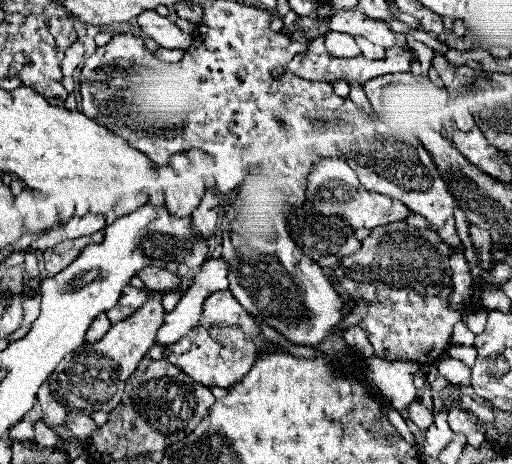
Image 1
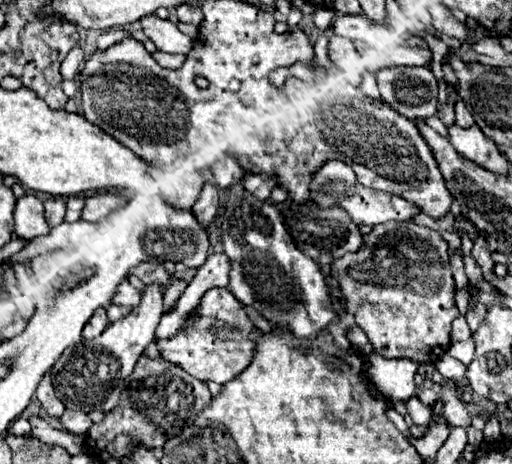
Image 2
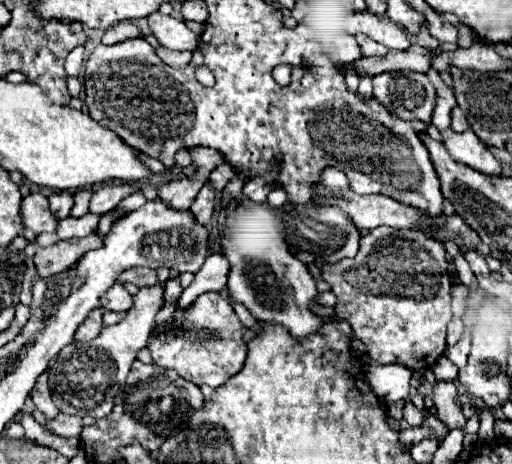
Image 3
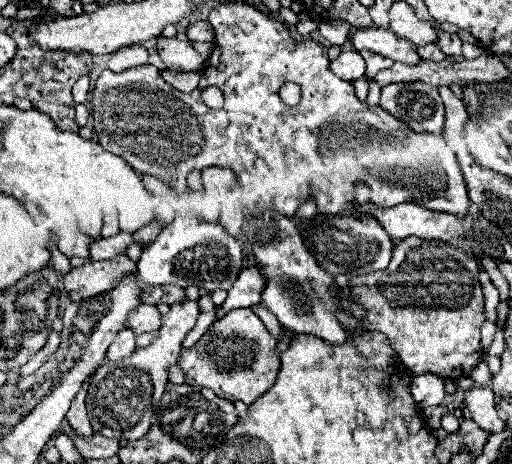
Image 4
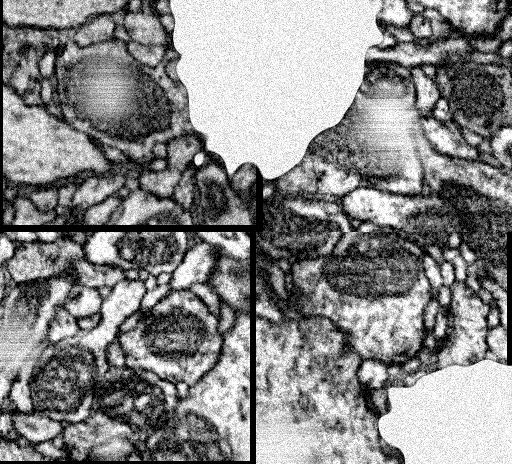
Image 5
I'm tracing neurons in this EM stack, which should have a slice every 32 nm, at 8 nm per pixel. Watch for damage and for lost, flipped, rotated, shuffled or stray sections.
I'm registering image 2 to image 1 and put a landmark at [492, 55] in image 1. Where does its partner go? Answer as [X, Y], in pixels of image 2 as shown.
[504, 49]

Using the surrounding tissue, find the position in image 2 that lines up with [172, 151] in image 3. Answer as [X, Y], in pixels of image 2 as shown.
[169, 158]

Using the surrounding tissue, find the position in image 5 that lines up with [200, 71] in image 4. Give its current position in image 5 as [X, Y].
[166, 45]

